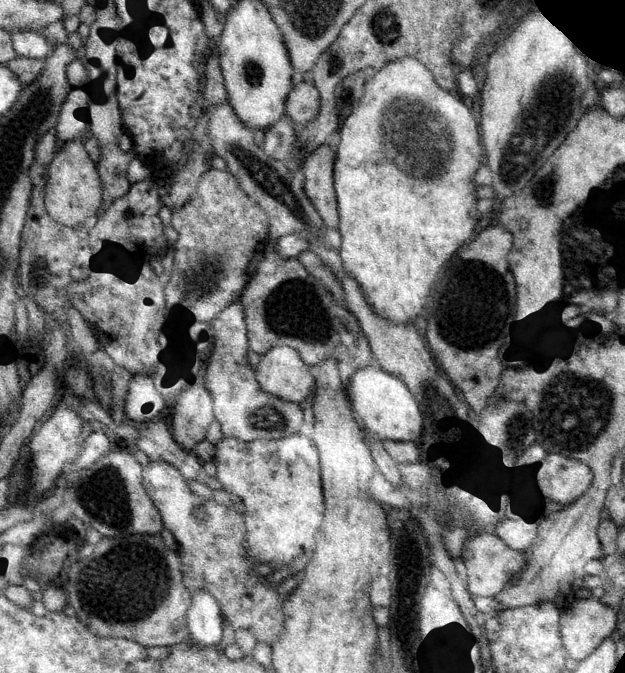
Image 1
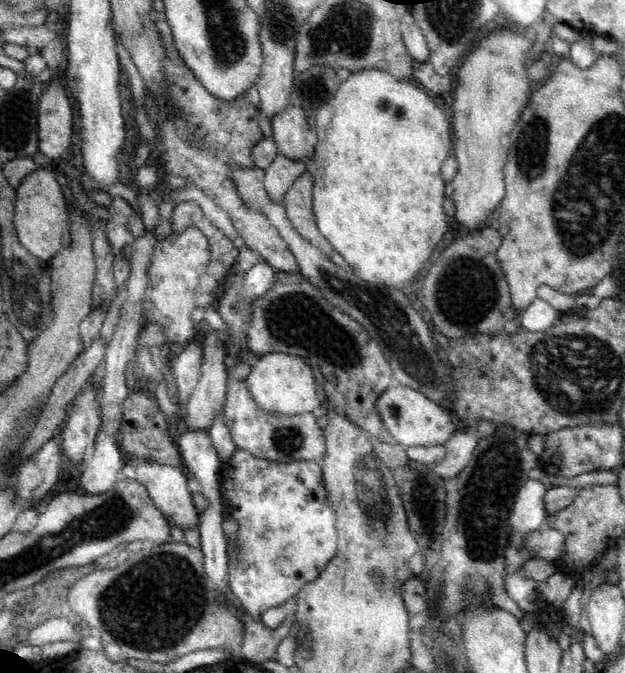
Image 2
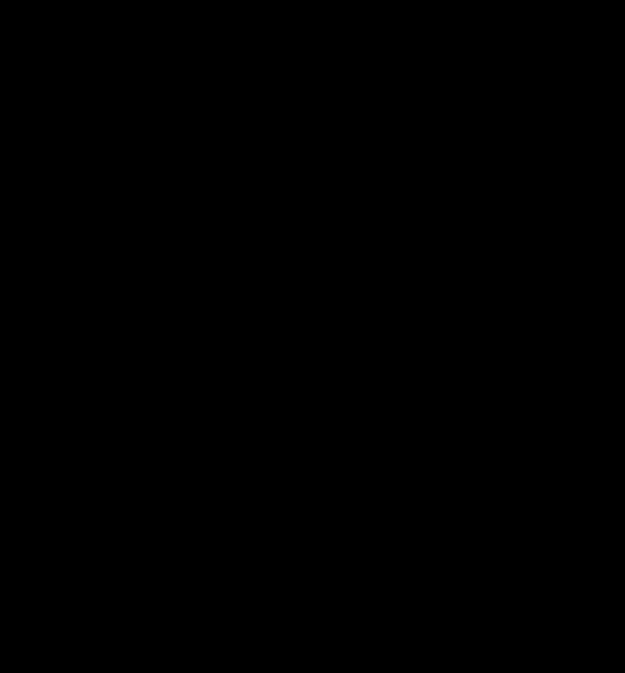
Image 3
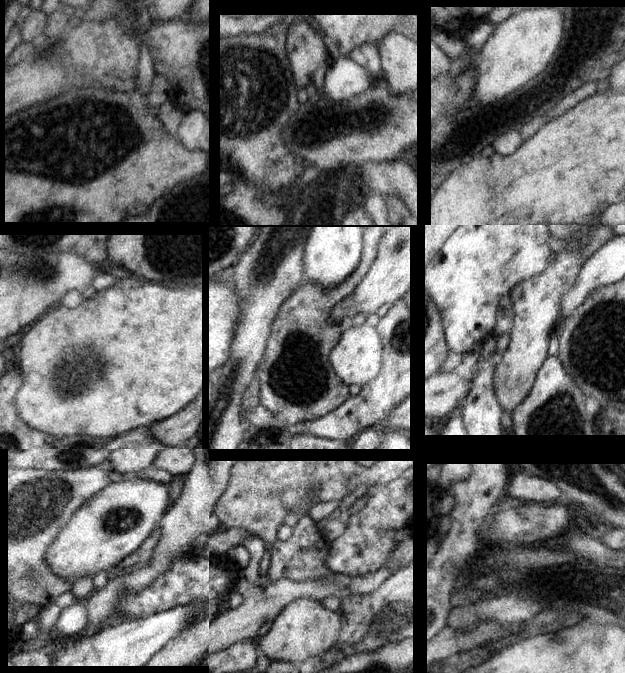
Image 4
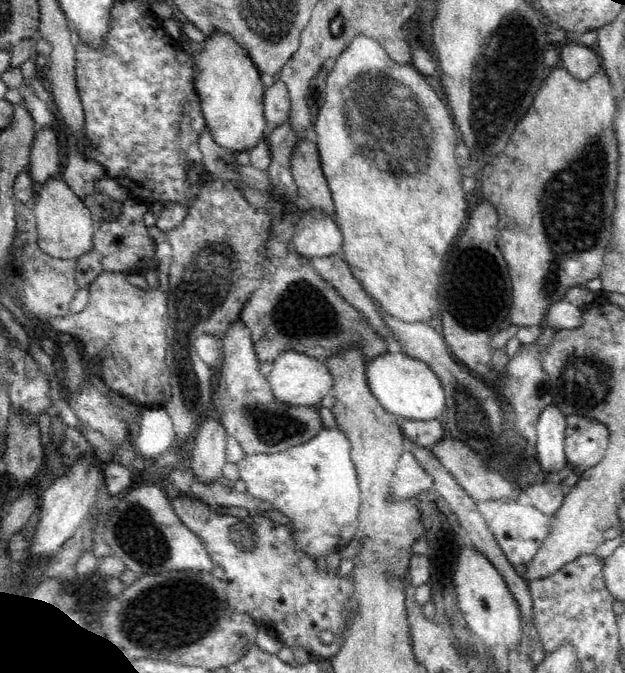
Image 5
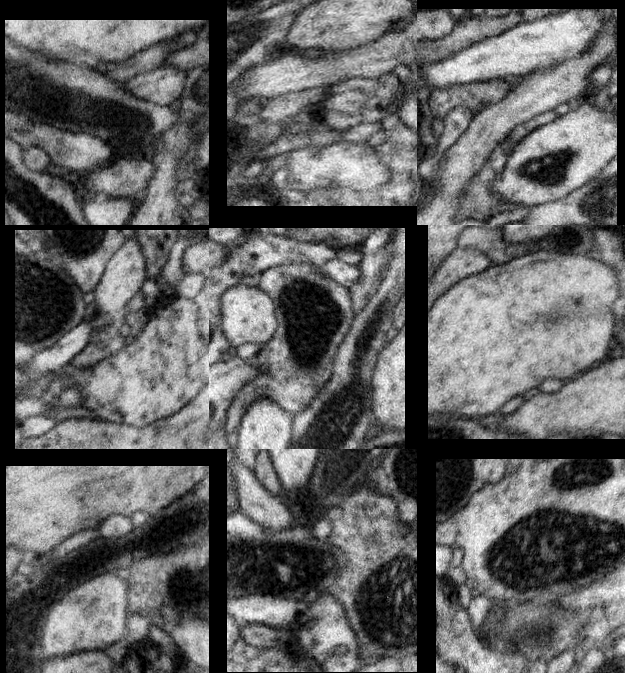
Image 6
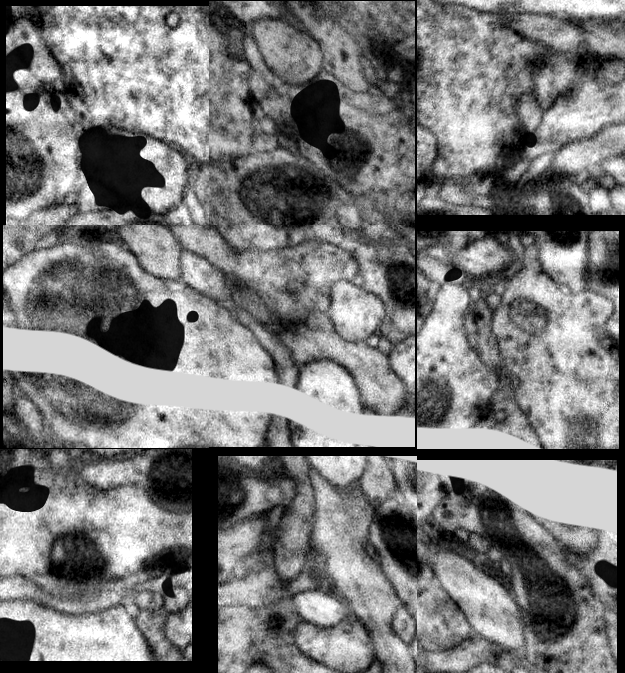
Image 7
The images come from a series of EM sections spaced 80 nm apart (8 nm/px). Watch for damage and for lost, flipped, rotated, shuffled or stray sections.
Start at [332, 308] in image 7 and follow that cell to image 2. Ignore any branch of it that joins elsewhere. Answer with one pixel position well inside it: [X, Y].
[280, 382]

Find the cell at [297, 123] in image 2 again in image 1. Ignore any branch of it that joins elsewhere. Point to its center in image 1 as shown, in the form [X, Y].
[303, 102]

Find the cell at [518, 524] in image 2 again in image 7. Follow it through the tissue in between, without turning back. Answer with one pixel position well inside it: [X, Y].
[316, 608]

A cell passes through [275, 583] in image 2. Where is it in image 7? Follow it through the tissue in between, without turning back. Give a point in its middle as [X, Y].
[443, 389]

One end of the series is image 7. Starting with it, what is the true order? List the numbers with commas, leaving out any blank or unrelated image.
7, 5, 1, 4, 6, 2

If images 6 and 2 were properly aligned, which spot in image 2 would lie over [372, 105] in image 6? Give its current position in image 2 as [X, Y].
[132, 230]

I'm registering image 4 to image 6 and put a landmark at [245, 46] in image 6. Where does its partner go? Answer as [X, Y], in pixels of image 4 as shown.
[375, 621]

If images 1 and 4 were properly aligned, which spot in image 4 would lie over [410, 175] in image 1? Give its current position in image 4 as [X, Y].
[111, 357]

